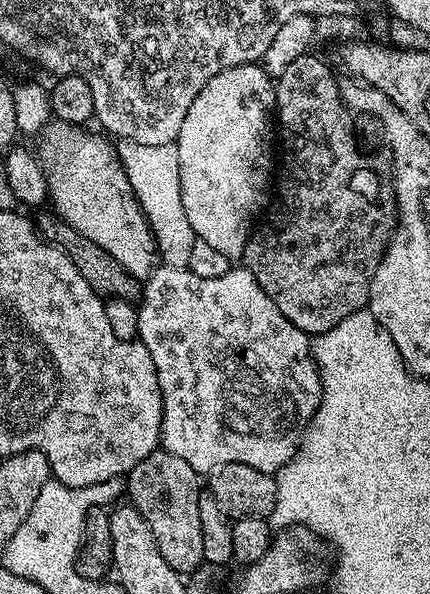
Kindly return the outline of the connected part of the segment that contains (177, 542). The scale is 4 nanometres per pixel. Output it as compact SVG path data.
M158 450L147 454L143 462L136 464L127 473L127 500L135 505L139 514L147 518L147 526L151 526L151 534L155 534L155 542L159 546L159 554L176 572L193 574L203 564L203 530L199 526L199 498L203 484L199 474L183 458L175 458L175 454Z

